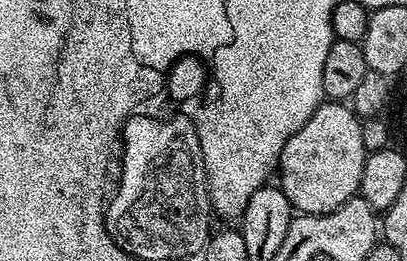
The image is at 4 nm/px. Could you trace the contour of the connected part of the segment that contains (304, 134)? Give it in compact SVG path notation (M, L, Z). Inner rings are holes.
M325 100L311 120L307 120L291 140L287 140L279 163L279 185L294 211L330 214L360 191L367 153L361 124L362 119L348 105L337 100Z

